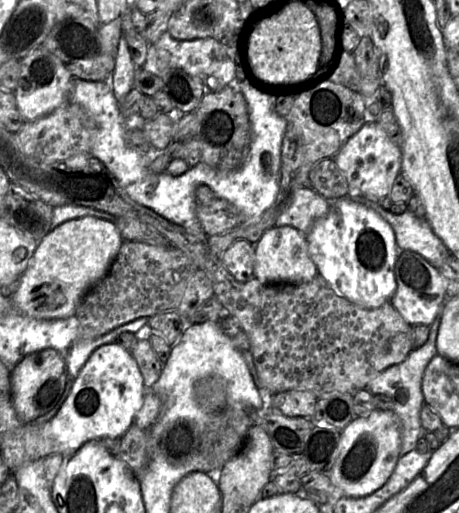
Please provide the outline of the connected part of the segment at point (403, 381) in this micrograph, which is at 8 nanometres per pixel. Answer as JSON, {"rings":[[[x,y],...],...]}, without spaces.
{"rings":[[[440,309],[440,312],[430,325],[427,341],[421,347],[413,349],[401,363],[390,366],[376,375],[366,387],[373,395],[386,395],[393,401],[393,412],[398,416],[401,423],[400,457],[415,450],[418,439],[422,434],[420,412],[425,403],[422,380],[427,365],[437,354],[437,336],[441,318],[442,309]]]}

